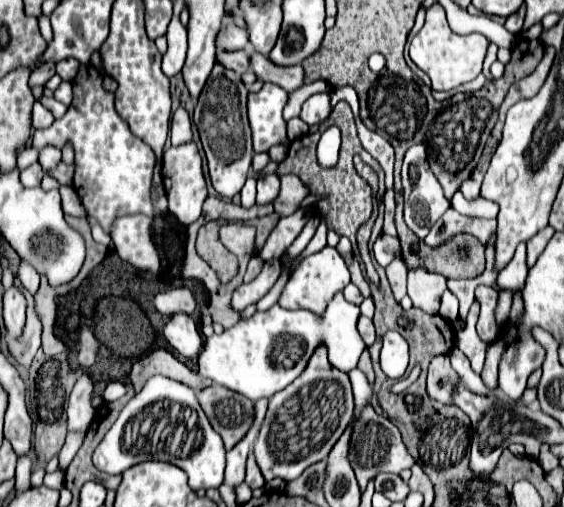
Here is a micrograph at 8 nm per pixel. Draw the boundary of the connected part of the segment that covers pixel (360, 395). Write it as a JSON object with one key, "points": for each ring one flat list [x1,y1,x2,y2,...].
{"points":[[353,369,348,372,353,383,353,395,355,395,355,409,361,411,361,407,365,407,365,403,369,403,371,399,371,385,367,383,365,375,359,369]]}

